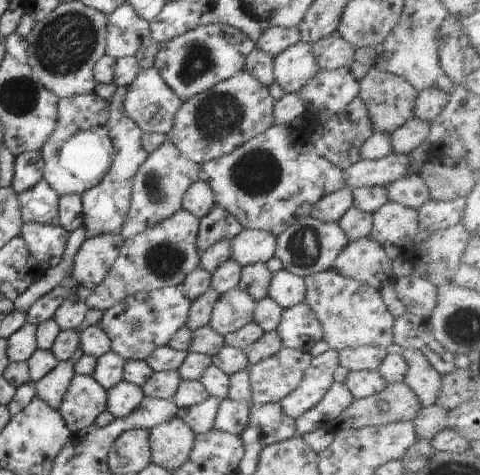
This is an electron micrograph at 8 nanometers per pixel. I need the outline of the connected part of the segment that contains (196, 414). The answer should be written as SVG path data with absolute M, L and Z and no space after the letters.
M209 397L205 401L188 408L179 408L176 416L191 428L195 435L213 430L214 421L221 400Z

